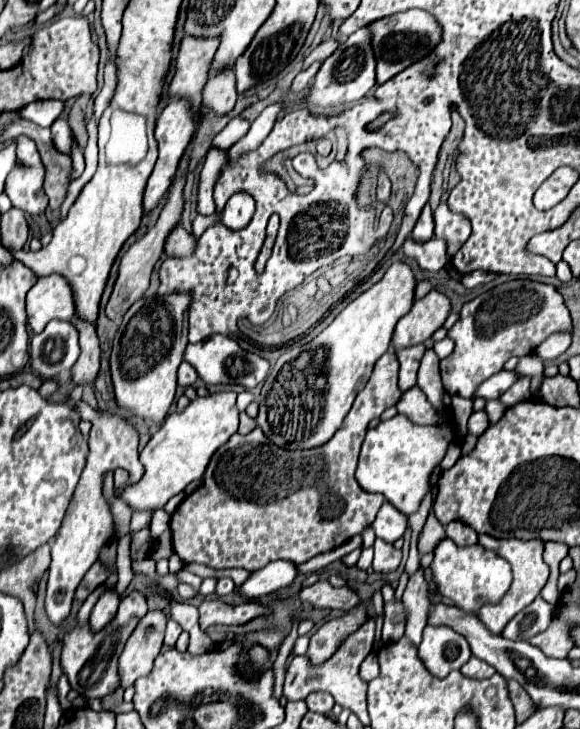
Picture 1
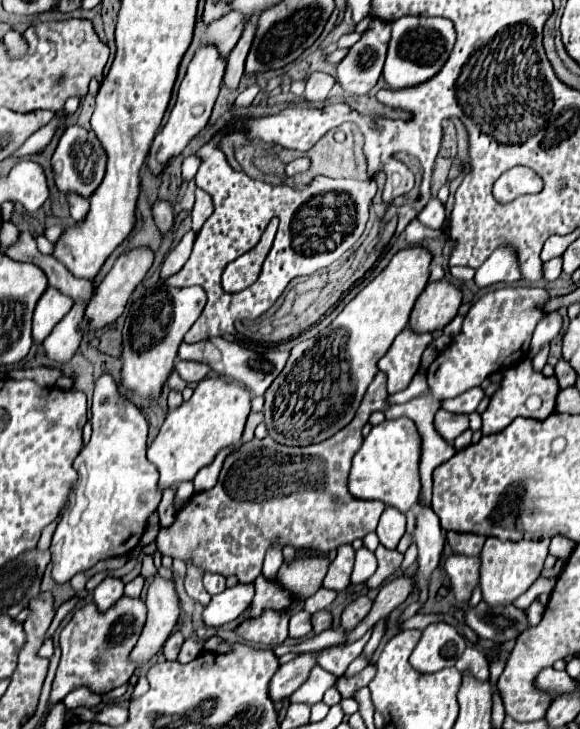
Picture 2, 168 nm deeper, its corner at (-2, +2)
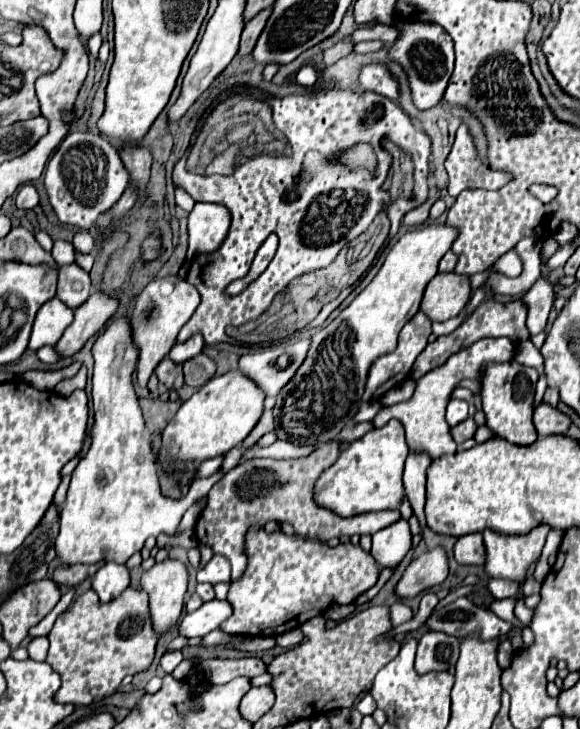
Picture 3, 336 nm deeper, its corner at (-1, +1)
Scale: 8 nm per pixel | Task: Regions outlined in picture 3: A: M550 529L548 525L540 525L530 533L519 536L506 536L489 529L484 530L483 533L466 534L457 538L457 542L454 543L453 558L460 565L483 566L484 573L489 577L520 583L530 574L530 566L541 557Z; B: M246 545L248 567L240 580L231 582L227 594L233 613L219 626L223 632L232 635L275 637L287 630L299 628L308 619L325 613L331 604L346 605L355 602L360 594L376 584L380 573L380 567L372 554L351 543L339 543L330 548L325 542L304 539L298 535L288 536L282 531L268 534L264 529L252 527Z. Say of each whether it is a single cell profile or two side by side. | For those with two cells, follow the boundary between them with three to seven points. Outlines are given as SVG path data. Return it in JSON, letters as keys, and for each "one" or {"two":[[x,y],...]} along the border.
{"A":{"two":[[483,533],[482,540],[485,549],[483,565]]},"B":"one"}

